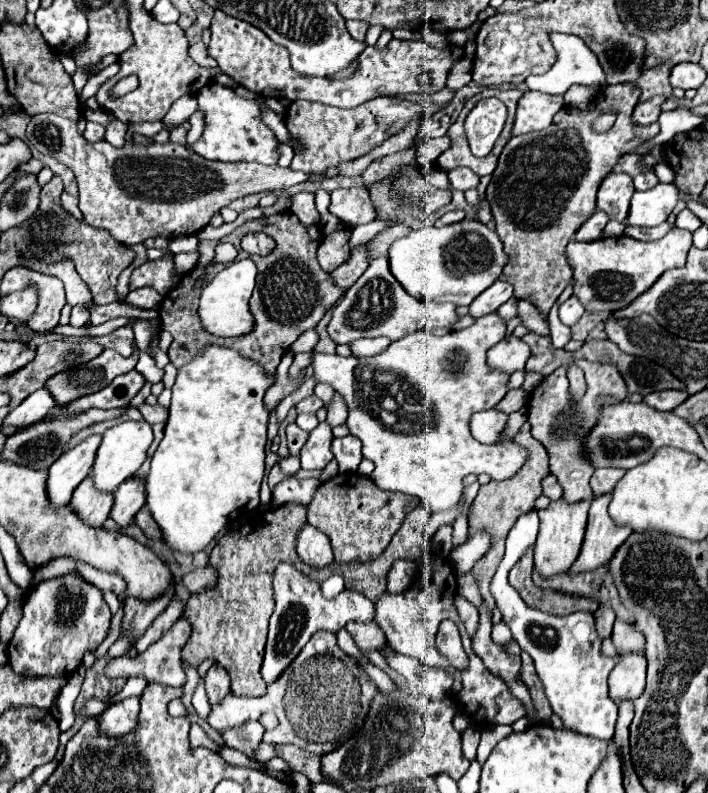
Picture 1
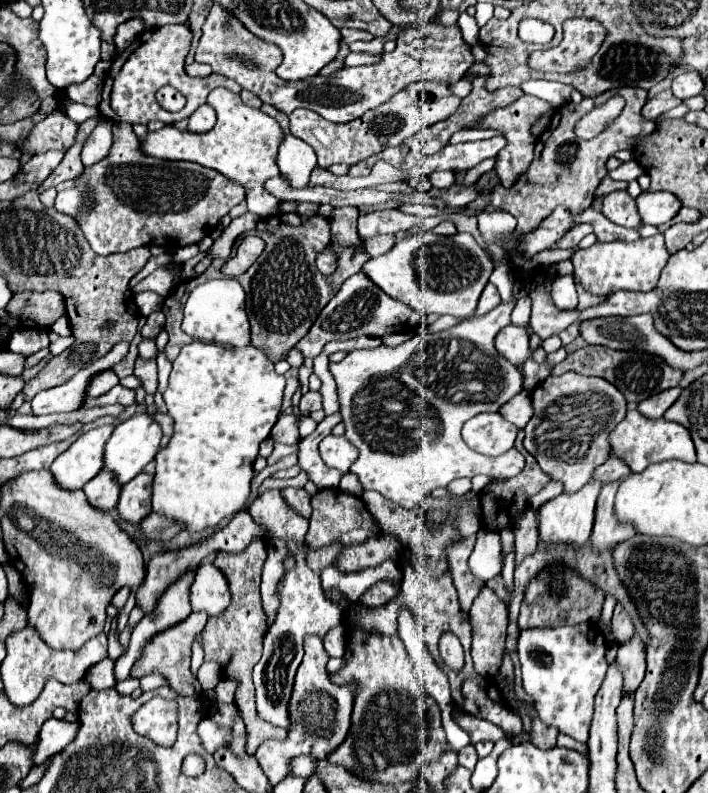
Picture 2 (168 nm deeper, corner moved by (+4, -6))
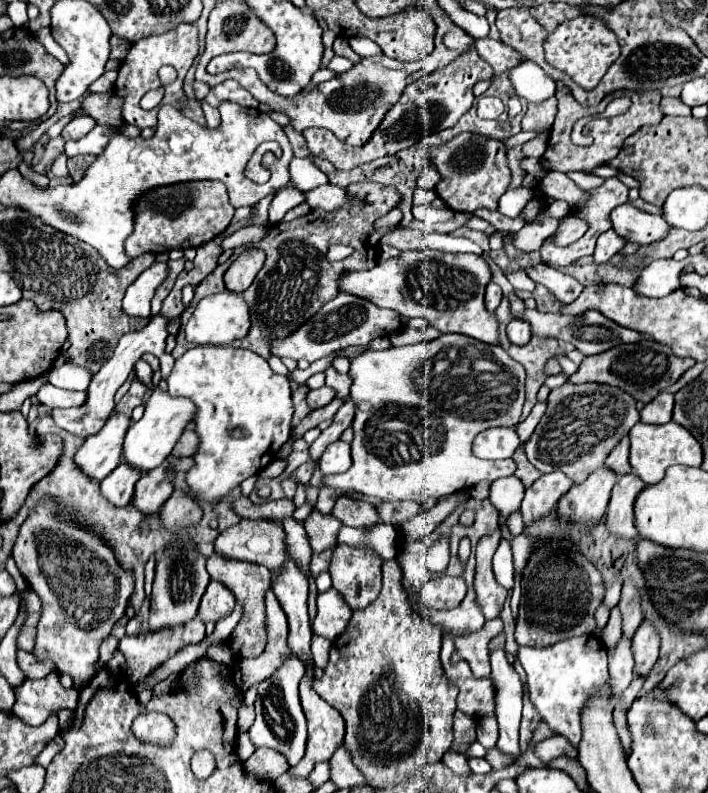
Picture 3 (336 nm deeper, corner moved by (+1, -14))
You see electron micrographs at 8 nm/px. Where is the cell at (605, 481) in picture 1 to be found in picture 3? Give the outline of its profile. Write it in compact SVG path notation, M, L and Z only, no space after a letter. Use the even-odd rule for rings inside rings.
M625 434L621 438L621 442L611 450L611 454L607 456L605 460L607 466L611 466L617 474L627 474L631 472L631 466L629 466L629 436Z

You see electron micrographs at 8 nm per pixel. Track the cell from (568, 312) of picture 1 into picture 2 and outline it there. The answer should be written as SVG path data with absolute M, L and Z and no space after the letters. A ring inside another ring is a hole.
M556 276L552 286L552 300L558 310L576 310L578 296L572 276Z

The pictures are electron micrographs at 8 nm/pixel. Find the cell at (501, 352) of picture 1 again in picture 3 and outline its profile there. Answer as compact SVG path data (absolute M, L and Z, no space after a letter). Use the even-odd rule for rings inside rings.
M513 318L513 320L507 324L507 336L509 336L511 344L525 346L525 344L531 340L531 326L529 326L529 322L519 320L519 318Z

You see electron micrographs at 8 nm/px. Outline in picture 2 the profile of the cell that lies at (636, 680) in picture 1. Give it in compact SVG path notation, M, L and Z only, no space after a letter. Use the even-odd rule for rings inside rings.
M632 638L624 646L618 646L616 666L624 676L624 692L632 696L636 692L636 686L640 686L646 672L644 642L640 638Z

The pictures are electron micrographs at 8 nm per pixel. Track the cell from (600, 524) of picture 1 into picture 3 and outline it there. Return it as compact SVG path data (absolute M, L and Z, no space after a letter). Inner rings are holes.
M629 472L629 474L619 474L617 484L611 492L611 500L607 506L607 528L613 534L619 534L619 538L635 538L637 528L635 528L635 518L633 518L633 504L639 492L645 488L645 482Z

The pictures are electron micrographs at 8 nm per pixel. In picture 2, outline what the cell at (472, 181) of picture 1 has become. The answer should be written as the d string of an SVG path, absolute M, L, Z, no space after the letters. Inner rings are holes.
M448 170L448 172L434 172L434 174L430 174L430 182L432 182L432 186L444 190L444 188L450 188L450 186L458 184L458 178L456 178L454 172Z

